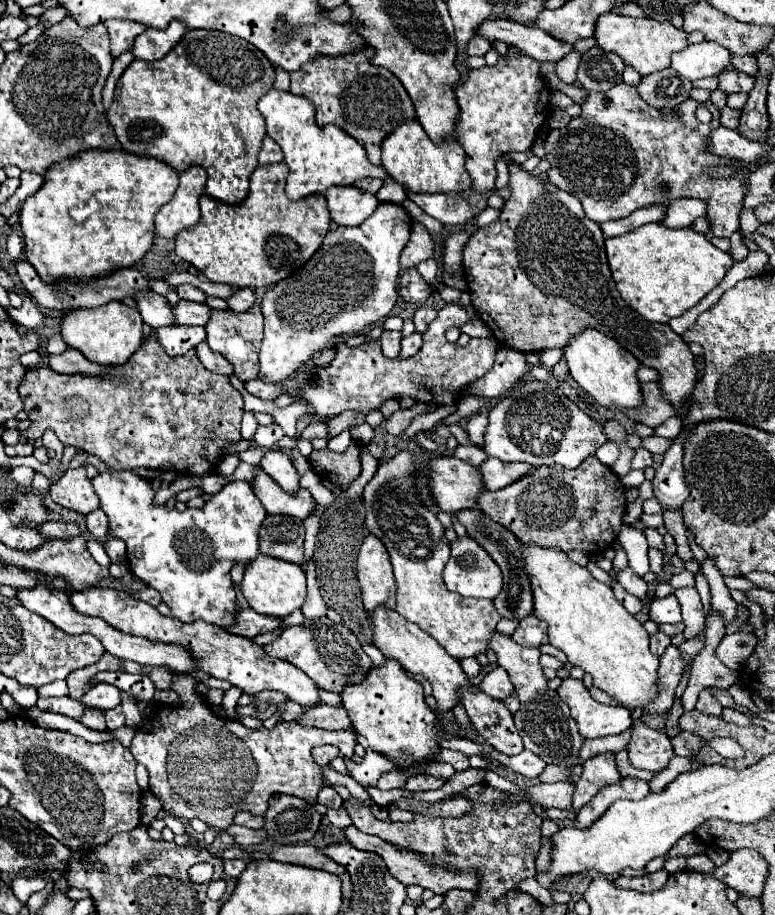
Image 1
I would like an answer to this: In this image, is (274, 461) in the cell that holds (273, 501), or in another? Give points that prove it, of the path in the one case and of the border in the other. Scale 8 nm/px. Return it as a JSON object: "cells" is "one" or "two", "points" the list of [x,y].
{"cells":"two","points":[[259,467],[268,476],[271,476],[276,481],[276,484],[279,484],[280,488],[289,495],[297,496],[301,489]]}

